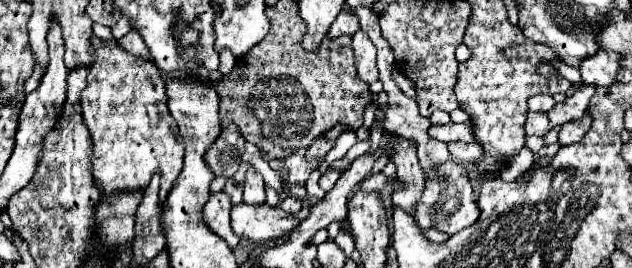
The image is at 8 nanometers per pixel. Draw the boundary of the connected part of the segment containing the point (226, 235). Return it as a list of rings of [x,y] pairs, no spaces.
[[[225,191],[213,193],[203,209],[203,221],[207,227],[227,241],[231,249],[239,245],[239,237],[231,231],[231,197]]]

